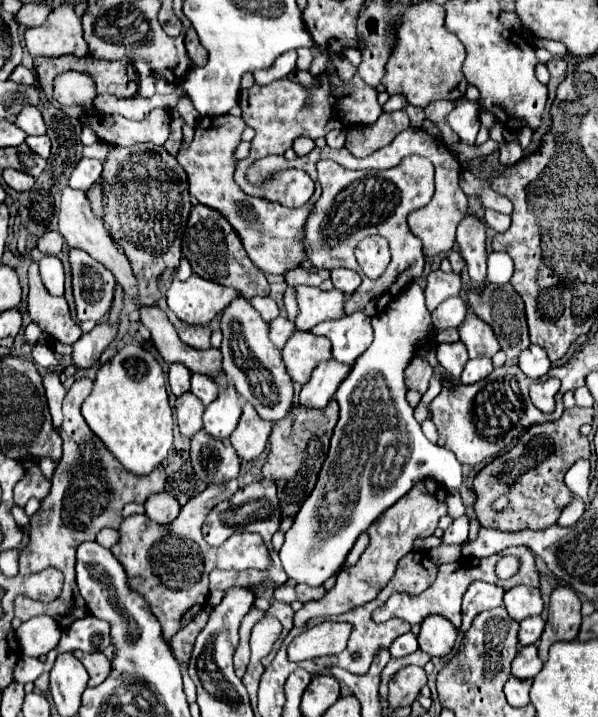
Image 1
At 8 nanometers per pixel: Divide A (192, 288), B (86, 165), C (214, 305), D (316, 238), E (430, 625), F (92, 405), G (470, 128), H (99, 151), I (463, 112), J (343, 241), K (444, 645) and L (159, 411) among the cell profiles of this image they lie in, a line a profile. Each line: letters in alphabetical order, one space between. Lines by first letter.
A C
B
D J
E K
F L
G I
H

